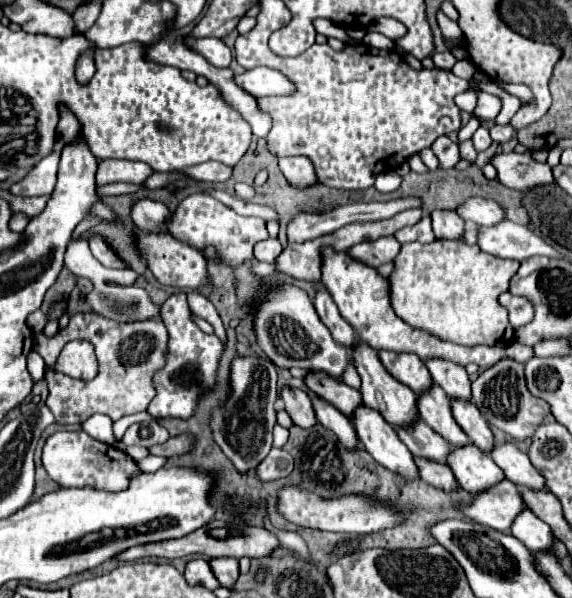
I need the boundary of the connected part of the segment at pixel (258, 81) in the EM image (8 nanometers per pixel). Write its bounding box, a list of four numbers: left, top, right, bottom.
[234,66,294,96]

